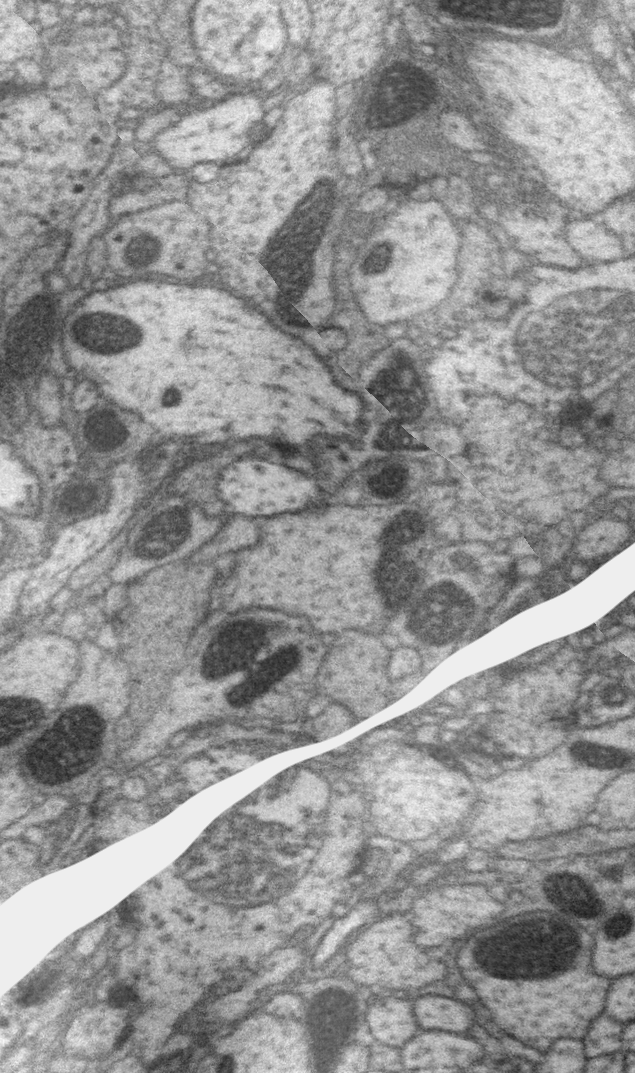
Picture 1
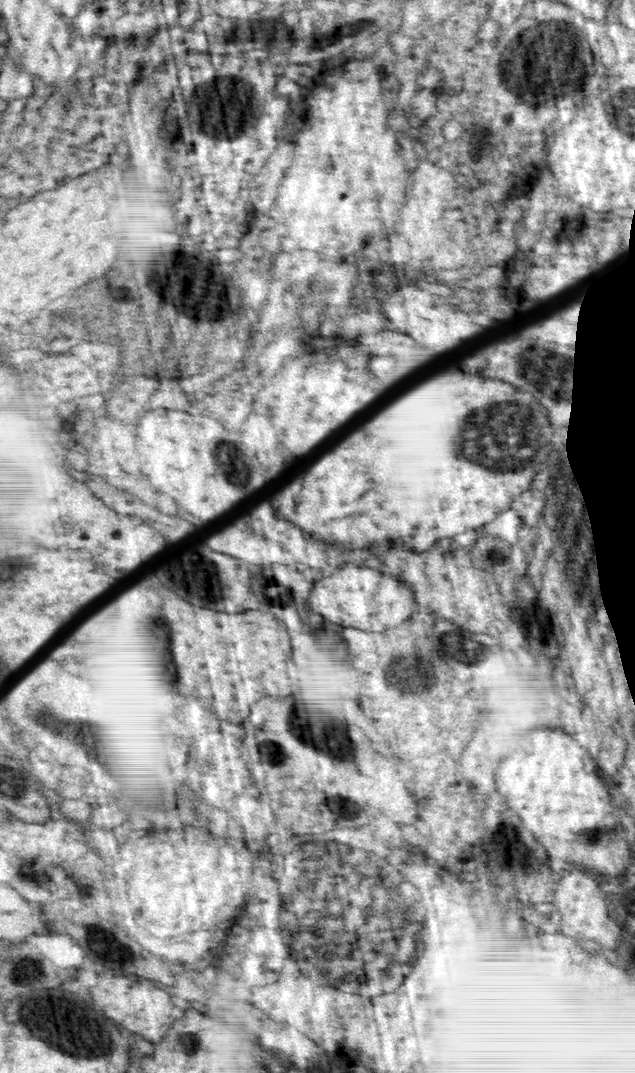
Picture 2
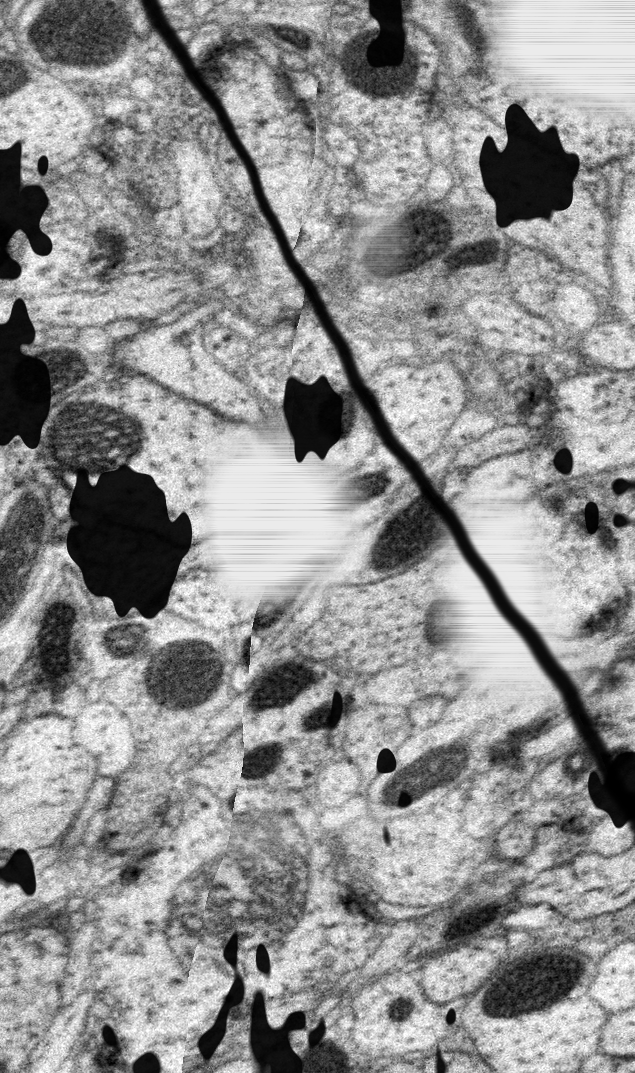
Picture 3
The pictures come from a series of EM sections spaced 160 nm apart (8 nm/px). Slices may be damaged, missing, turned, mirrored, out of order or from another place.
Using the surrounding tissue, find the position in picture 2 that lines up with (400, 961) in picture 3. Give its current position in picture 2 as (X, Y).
(188, 999)

